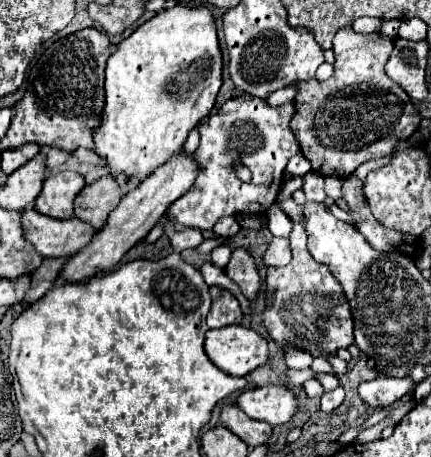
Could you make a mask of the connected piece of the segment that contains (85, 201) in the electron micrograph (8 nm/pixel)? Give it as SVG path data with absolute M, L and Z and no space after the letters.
M105 175L95 183L87 185L75 197L75 217L93 225L97 231L107 223L109 211L113 211L123 197L121 185L115 177Z

